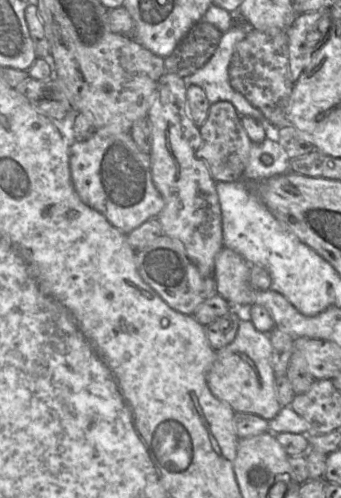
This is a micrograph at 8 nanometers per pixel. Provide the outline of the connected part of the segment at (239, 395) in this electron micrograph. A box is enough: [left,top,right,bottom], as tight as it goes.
[207,319,281,421]

